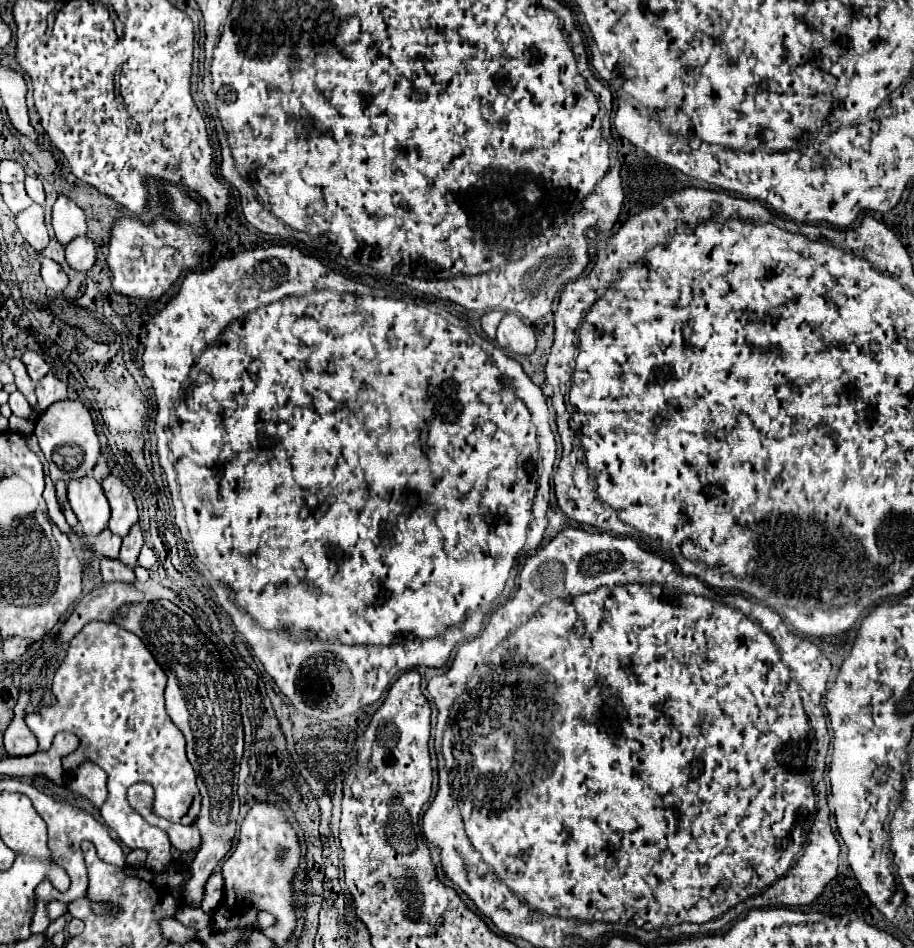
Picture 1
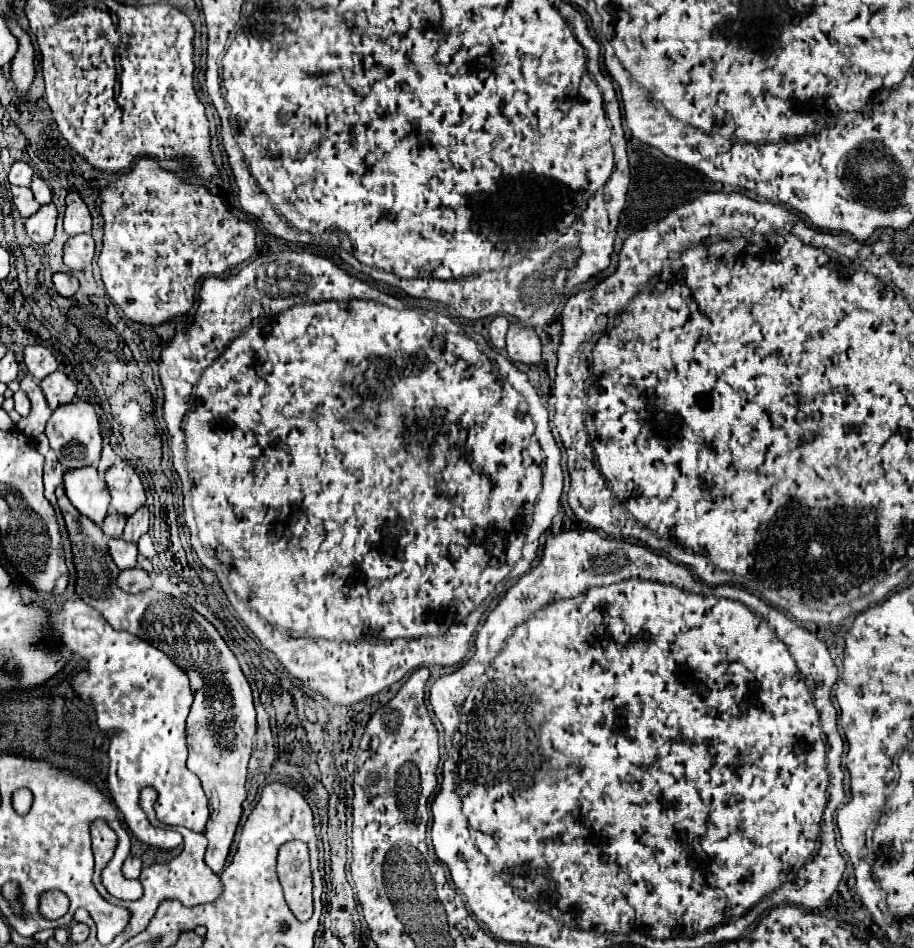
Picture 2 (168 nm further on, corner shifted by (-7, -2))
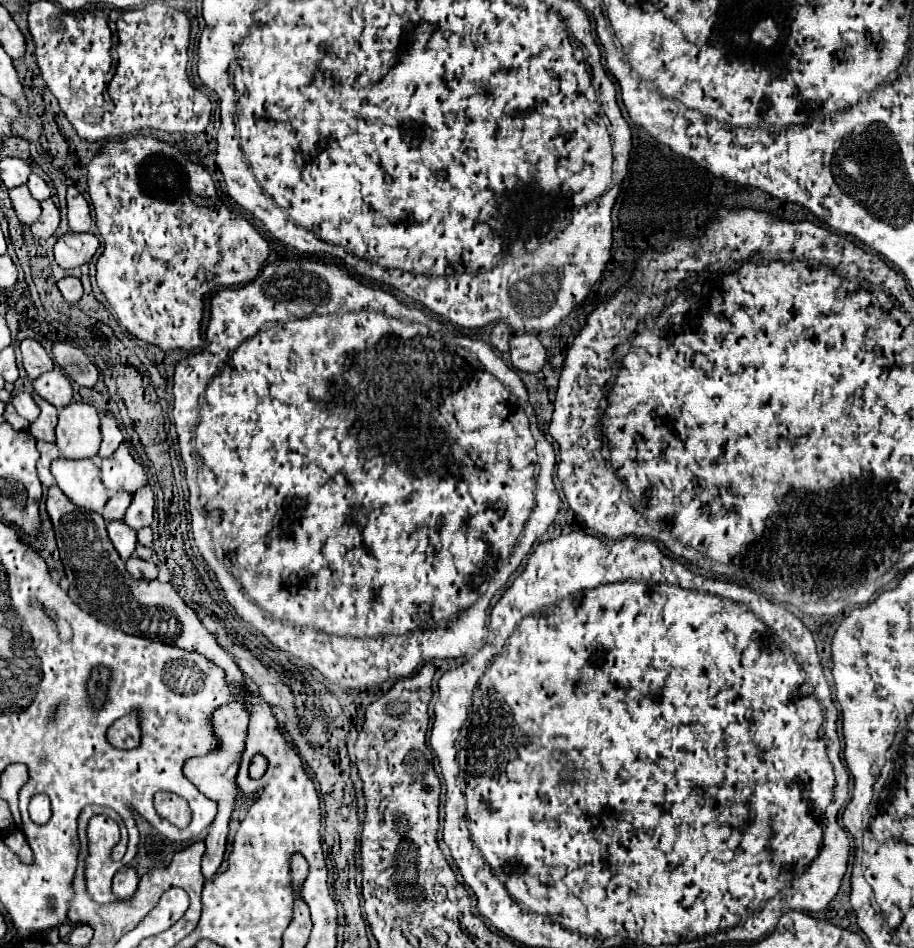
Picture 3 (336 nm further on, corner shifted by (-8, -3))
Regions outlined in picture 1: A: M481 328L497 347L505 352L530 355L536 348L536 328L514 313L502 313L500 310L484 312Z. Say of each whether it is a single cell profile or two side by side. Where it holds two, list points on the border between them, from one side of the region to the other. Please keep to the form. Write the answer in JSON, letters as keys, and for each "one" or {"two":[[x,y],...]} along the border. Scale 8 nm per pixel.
{"A":{"two":[[505,313],[497,325],[495,342]]}}

